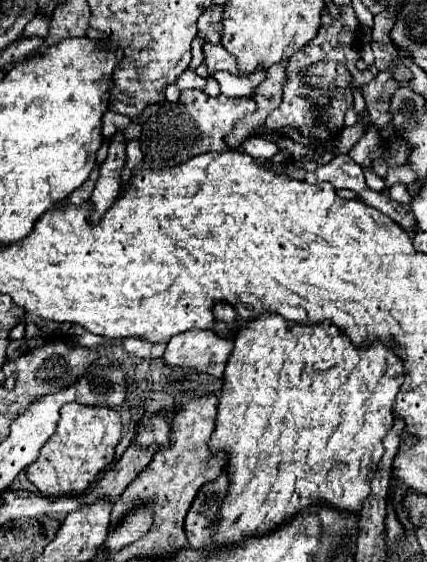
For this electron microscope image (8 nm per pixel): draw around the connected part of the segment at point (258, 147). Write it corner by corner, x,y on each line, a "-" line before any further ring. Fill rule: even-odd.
252,135
242,143
242,151
248,153
256,161
268,161
278,153
278,145
274,141
270,141
270,139

